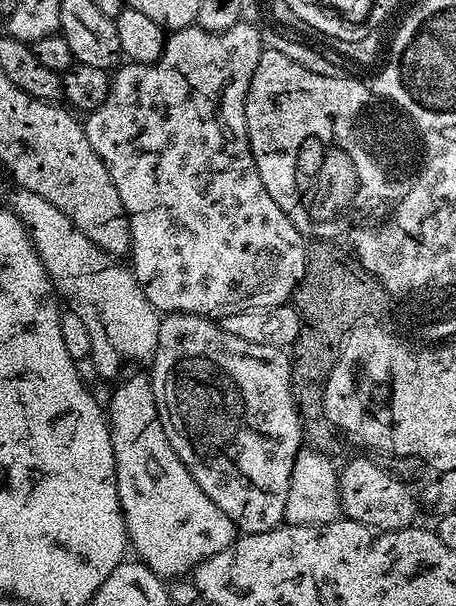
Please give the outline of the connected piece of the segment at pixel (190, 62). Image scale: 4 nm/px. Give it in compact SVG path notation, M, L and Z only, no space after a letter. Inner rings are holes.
M239 22L222 32L208 32L196 26L170 31L161 57L153 64L122 63L112 73L105 101L84 117L83 127L87 142L91 142L91 150L95 150L103 166L107 166L111 182L115 182L115 190L119 190L119 202L123 202L123 210L131 230L128 255L133 256L133 277L139 282L147 302L151 302L151 306L162 314L190 312L196 316L220 318L239 314L239 310L279 306L296 292L297 284L305 273L306 237L293 225L291 218L287 218L287 214L283 214L283 210L275 206L275 198L267 194L267 186L263 186L263 178L259 178L259 170L255 166L255 158L249 145L245 99L251 86L251 74L255 66L259 66L263 51L259 29L257 24Z

